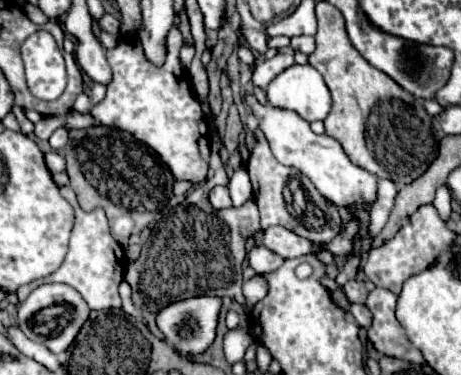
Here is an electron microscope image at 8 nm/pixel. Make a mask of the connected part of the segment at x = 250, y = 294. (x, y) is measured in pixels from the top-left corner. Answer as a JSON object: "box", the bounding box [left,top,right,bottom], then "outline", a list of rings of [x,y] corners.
{"box":[242,277,267,315],"outline":[[[253,277],[249,279],[245,285],[243,285],[243,295],[245,296],[246,304],[242,306],[242,310],[245,314],[249,315],[252,312],[253,307],[261,297],[265,297],[267,289],[265,289],[265,281],[261,281],[259,277]]]}

